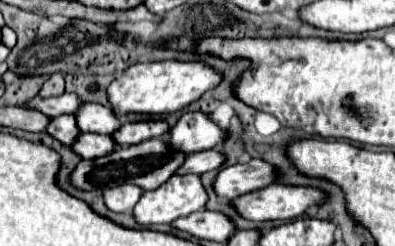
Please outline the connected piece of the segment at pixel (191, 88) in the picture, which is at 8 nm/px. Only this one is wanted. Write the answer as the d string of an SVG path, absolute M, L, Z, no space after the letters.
M152 61L132 65L122 77L114 79L108 87L108 101L112 109L120 115L126 113L174 113L204 93L212 91L222 81L222 73L218 73L212 65L204 65L204 61Z

